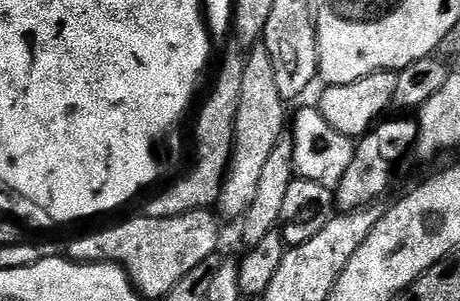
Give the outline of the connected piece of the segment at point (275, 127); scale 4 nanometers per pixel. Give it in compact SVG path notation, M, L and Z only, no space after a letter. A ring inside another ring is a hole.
M257 43L247 50L244 58L242 95L232 140L232 158L228 164L228 174L220 188L218 213L221 218L243 218L250 203L254 203L254 194L258 191L258 179L262 175L264 164L274 152L274 147L278 147L278 139L286 133L290 113L284 108L285 99L278 95L278 83L274 83L274 62L270 59L270 51L266 51L263 43Z

